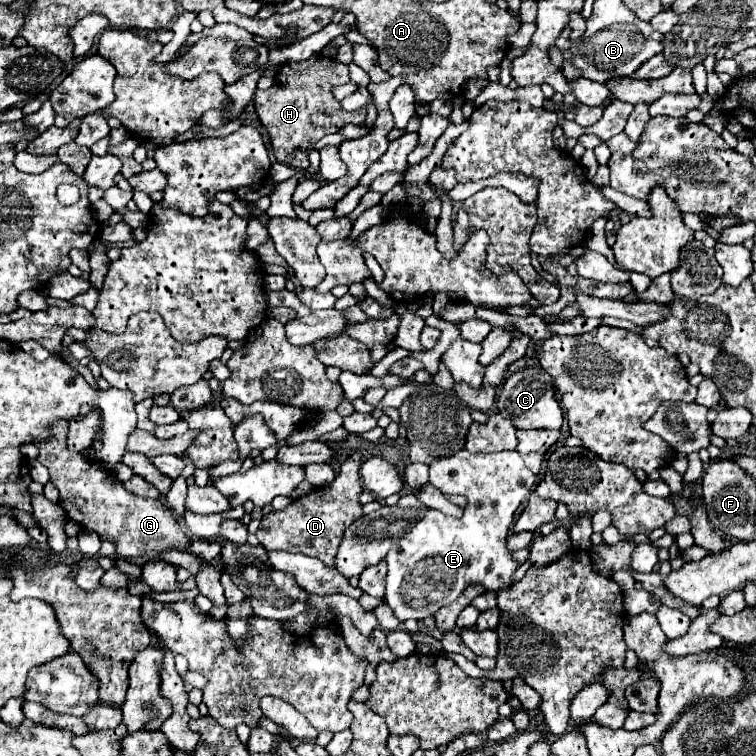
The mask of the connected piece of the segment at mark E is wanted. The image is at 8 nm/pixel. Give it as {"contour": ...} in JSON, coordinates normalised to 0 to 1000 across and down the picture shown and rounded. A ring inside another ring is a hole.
{"contour":[[[616,594],[601,599],[598,604],[582,604],[569,618],[569,642],[579,644],[587,655],[614,655],[619,671],[608,687],[593,684],[577,673],[566,673],[563,684],[548,694],[548,700],[526,713],[513,737],[513,761],[511,761],[511,798],[529,821],[537,819],[563,819],[574,813],[582,803],[595,800],[619,774],[638,771],[643,782],[661,782],[677,774],[677,761],[685,753],[677,729],[669,724],[672,700],[677,694],[680,679],[688,665],[704,652],[709,628],[693,615],[693,607],[685,597],[661,597],[661,599],[619,599]]]}

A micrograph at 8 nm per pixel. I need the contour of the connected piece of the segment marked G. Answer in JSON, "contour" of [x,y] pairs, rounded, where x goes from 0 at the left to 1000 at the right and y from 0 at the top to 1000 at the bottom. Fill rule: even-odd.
{"contour":[[[90,557],[74,560],[69,565],[69,578],[61,586],[50,586],[50,610],[66,623],[66,636],[79,649],[77,665],[85,671],[95,689],[101,689],[111,700],[127,702],[132,713],[151,716],[153,729],[161,739],[188,737],[198,729],[217,726],[249,729],[249,721],[254,718],[251,708],[241,700],[241,694],[233,689],[233,681],[214,663],[190,660],[169,652],[164,642],[130,612],[108,604],[106,599],[90,597],[87,575]]]}

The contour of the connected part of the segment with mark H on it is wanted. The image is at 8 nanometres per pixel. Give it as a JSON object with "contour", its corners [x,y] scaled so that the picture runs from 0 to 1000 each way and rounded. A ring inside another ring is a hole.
{"contour":[[[413,73],[405,81],[397,83],[376,83],[368,89],[362,112],[352,120],[339,120],[333,136],[341,149],[344,163],[352,168],[357,179],[357,192],[360,202],[368,213],[392,224],[407,224],[407,202],[413,200],[415,189],[423,187],[429,179],[447,173],[450,168],[460,163],[481,163],[481,144],[471,149],[460,149],[452,144],[452,139],[442,131],[439,115],[442,112],[455,112],[460,110],[460,86],[429,75],[429,73]],[[479,149],[479,152],[474,152]]]}

